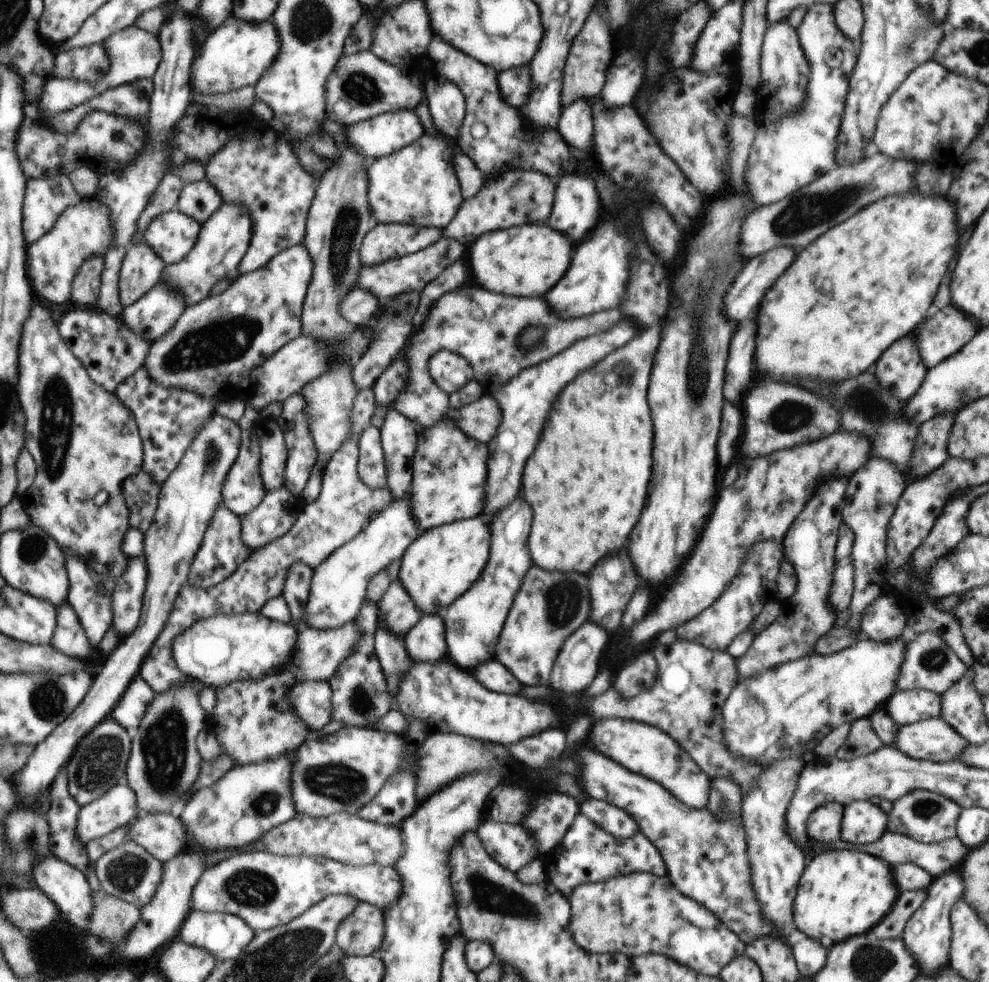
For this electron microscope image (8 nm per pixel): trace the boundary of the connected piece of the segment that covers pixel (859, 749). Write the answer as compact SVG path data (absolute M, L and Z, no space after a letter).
M868 717L860 718L850 726L848 737L835 755L839 760L854 760L872 754L884 746L882 738L873 730Z

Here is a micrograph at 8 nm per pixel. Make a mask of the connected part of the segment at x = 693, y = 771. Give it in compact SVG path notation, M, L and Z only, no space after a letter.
M606 718L594 721L590 734L590 744L610 760L616 760L630 772L642 774L650 780L656 780L666 790L670 790L676 800L692 806L694 810L702 810L708 801L710 778L694 764L694 760L664 732L654 726L624 720L624 718Z

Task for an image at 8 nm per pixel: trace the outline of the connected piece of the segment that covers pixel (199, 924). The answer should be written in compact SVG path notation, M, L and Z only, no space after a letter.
M191 911L177 938L191 946L207 949L216 958L217 964L220 964L226 960L236 959L246 950L255 939L255 932L242 917L231 913Z

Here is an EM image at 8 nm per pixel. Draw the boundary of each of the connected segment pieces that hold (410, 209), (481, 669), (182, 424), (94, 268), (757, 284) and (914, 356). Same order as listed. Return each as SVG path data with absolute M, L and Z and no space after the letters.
M427 134L388 156L371 160L368 167L368 204L377 223L398 222L411 226L448 226L462 204L461 187L454 169L454 139L440 134Z
M486 662L474 670L476 680L492 690L492 692L506 692L506 694L518 694L522 690L522 684L508 672L500 662Z
M138 368L124 384L116 386L116 394L138 422L139 436L143 440L143 471L151 474L152 480L162 486L183 459L195 436L206 425L212 414L212 402L196 392L154 384L148 368Z
M92 256L80 268L78 275L75 277L73 289L73 300L76 300L76 305L96 305L96 300L98 300L98 294L100 293L103 271L104 260L102 256Z
M774 248L762 256L749 260L744 270L738 272L732 288L726 294L726 314L736 322L746 322L752 318L754 308L758 308L764 292L776 282L776 278L792 264L794 248Z
M908 334L900 338L888 352L880 356L876 362L876 380L882 388L886 388L892 396L902 402L910 400L927 374L924 362L920 360L920 352L916 348L916 336Z

